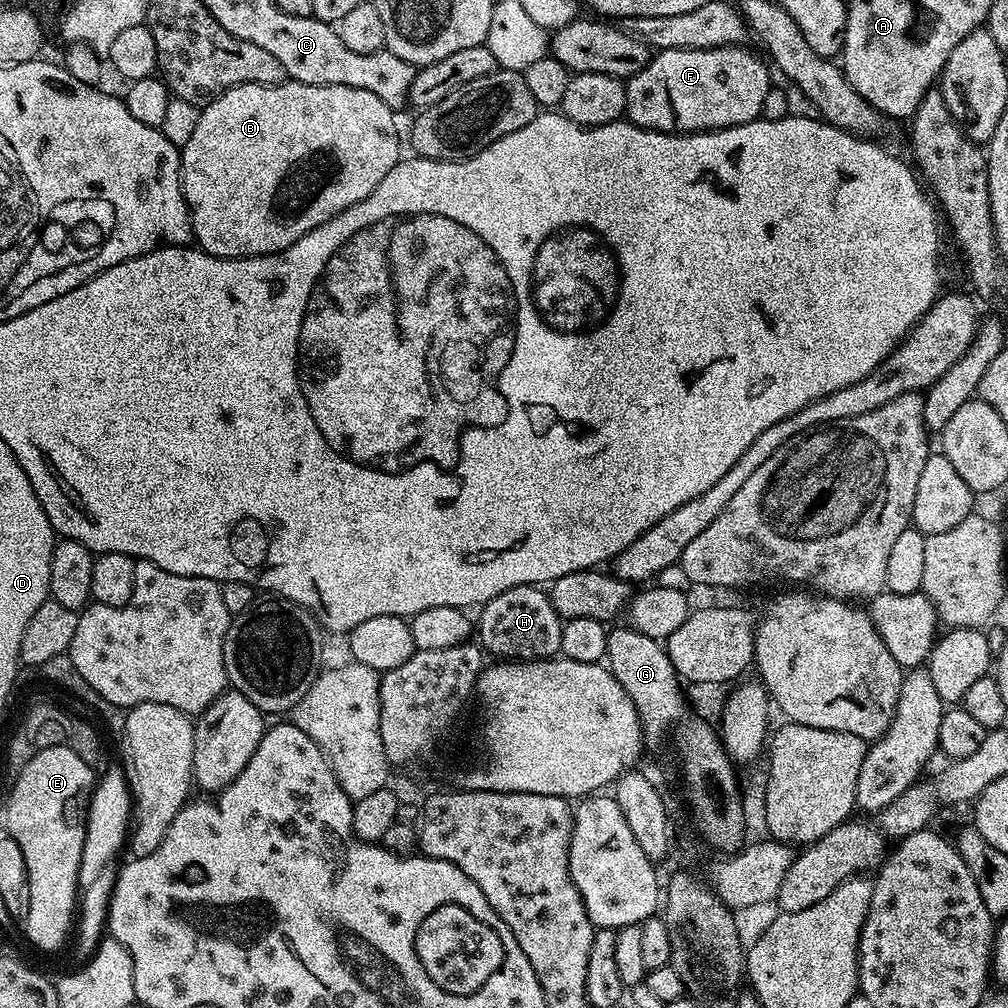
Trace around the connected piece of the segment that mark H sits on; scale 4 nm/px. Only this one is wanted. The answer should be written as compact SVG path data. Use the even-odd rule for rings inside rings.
M535 584L514 586L498 598L490 598L479 609L478 644L492 658L511 658L513 661L552 658L559 653L562 642L562 621L554 610L547 591Z

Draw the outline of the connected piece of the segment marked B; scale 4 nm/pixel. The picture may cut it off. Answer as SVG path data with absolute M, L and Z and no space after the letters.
M239 84L208 101L200 108L198 126L194 126L190 142L180 148L180 181L184 187L188 213L192 216L192 234L200 251L226 260L240 260L243 256L269 256L286 250L298 242L298 238L322 226L322 222L330 222L330 218L342 214L342 210L362 202L402 159L400 136L396 133L396 120L392 116L395 116L393 109L388 108L382 98L370 94L370 90L337 84Z

